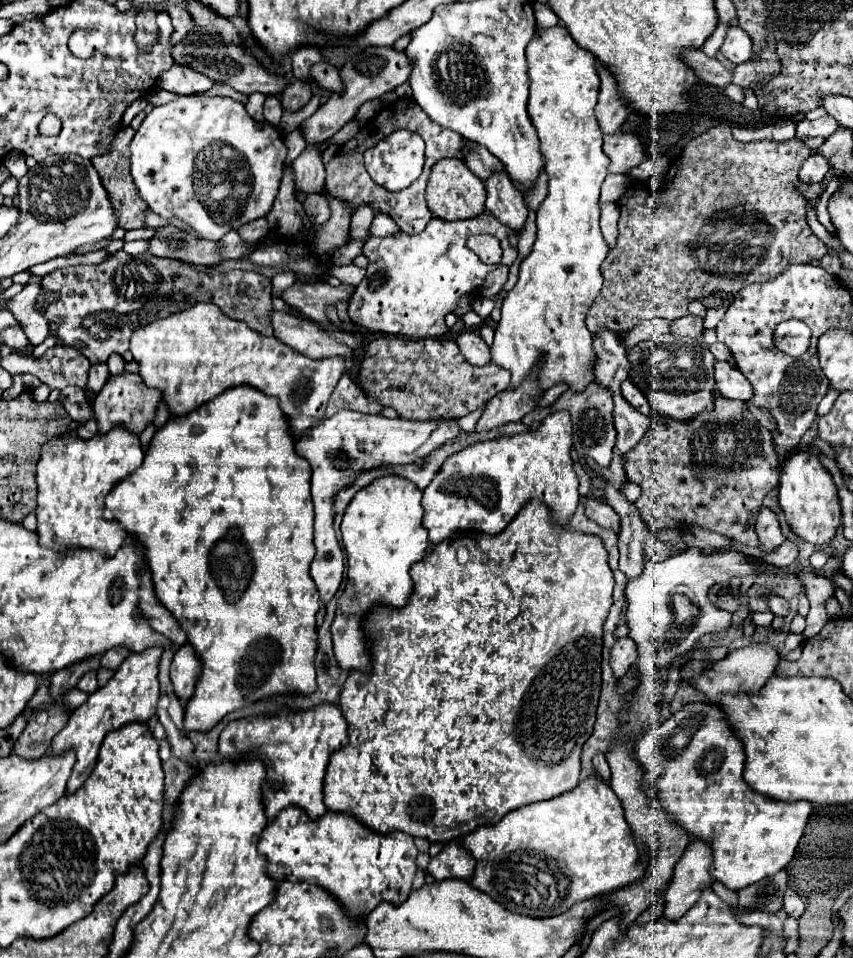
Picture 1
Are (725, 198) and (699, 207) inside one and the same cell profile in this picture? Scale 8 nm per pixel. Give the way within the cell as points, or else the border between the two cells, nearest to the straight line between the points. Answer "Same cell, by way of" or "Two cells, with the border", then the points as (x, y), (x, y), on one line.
Same cell, by way of (713, 205)

